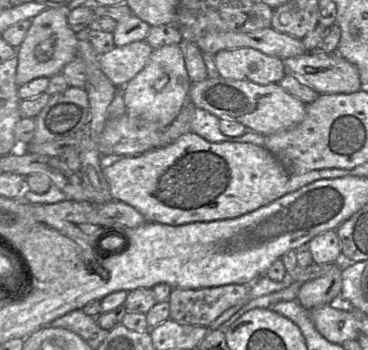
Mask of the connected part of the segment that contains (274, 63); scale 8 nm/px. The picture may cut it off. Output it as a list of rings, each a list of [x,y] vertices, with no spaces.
[[[253,48],[223,50],[214,55],[222,78],[260,85],[278,83],[286,74],[283,60]]]

